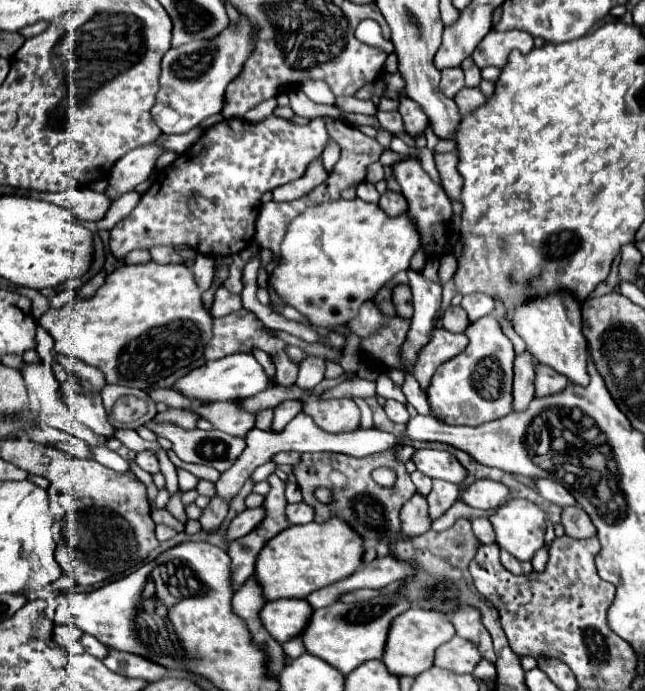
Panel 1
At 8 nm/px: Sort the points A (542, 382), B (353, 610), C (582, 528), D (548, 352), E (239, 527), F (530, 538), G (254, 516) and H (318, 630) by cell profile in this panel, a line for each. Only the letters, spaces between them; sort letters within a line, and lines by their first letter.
A
B H
C
D
E G
F

